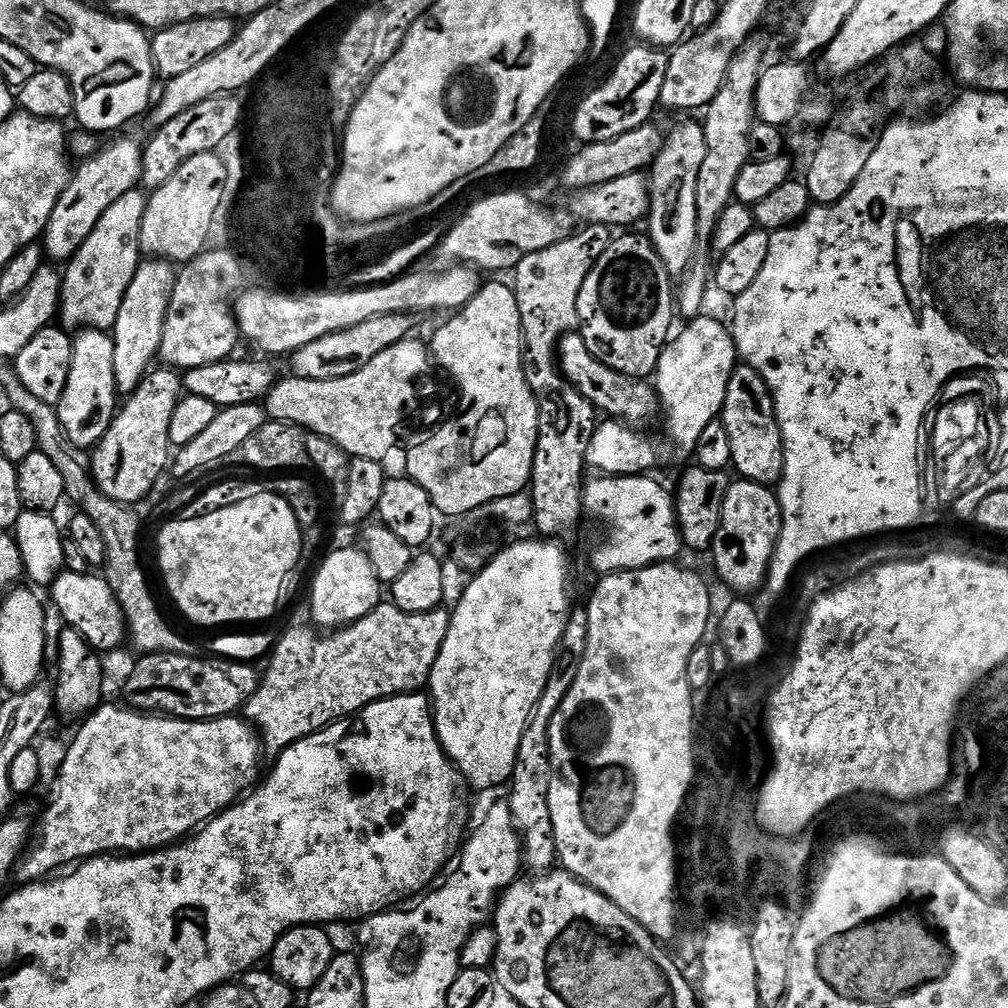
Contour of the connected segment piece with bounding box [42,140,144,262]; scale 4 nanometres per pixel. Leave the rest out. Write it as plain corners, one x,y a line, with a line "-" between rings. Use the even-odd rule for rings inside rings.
116,140
109,148
101,147
96,155
83,161
77,172
75,169
74,175
68,181
66,190
58,198
58,206
54,206
54,214
50,214
50,222
44,228
42,247
49,261
60,262
56,260
61,260
61,262
67,262
76,255
76,252
82,246
82,242
86,242
86,238
90,238
94,226
98,226
102,214
106,214
106,210
110,210
110,206
114,206
114,202
118,202
118,198
122,198
122,194
133,191
137,187
142,178
140,170
143,161
144,149
141,141

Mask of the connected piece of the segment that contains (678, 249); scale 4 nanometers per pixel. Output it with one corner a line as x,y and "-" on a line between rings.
688,120
685,124
674,125
672,133
669,131
665,135
660,153
650,167
646,235
674,278
683,278
697,259
696,244
701,243
698,234
698,170
702,170
705,158
704,125

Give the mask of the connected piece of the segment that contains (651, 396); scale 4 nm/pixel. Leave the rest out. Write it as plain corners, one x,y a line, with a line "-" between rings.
579,331
568,332
560,340
558,363
568,383
573,384
596,407
597,413
607,414
621,422
636,426
639,425
639,420
648,420
655,412
658,412
655,387
643,379
615,372
610,370
610,366
598,362
598,358
590,354

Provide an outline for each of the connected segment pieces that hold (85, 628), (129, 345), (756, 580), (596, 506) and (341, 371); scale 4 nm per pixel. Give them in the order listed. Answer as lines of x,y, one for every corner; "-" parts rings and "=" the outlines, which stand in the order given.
65,570
50,585
50,592
61,618
65,620
63,623
82,634
88,645
95,648
97,653
112,652
125,643
128,624
124,621
124,611
103,575
=
148,258
138,266
130,282
130,290
126,290
122,310
118,310
116,325
110,329
114,342
114,378
117,393
131,394
153,367
152,359
155,361
159,357
162,330
166,326
177,275
177,269
166,260
=
739,478
729,483
726,498
722,502
720,529
710,549
712,564
716,567
716,572
726,587
733,588
736,594
748,594
744,592
758,587
759,584
761,587
767,581
768,568
772,564
772,555
776,553
781,526
780,497
771,487
=
596,474
584,481
585,513
602,520
606,528
604,542
593,556
592,564
599,575
614,572
629,572
642,569
650,564
661,564
673,561
680,552
683,553
683,540
676,522
676,503
671,491
668,492
655,480
655,475
642,476
606,476
=
403,312
394,314
382,314
374,318
366,318
366,322
358,322
358,326
350,326
348,329
338,330
336,333
326,334
302,346
290,356
290,361
296,369
295,375
304,380
317,380
326,382
334,378
346,378
362,366
370,362
370,358
378,358
382,350
394,346
400,340
409,339
413,317

